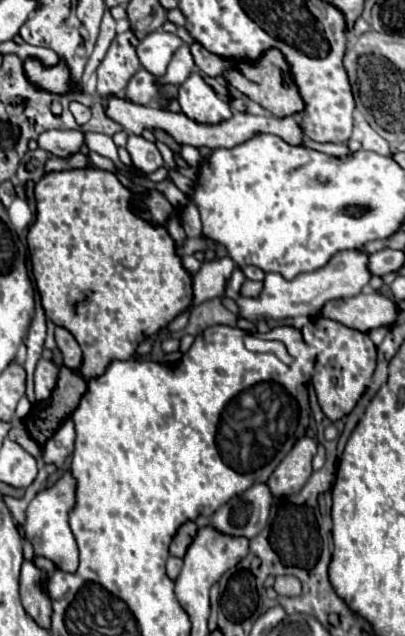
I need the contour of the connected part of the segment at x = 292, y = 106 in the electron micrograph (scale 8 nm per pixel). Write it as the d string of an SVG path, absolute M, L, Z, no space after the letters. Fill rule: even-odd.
M194 42L192 46L192 56L194 56L194 62L196 66L200 68L202 74L206 76L220 76L220 78L226 78L226 82L240 90L244 96L248 96L250 100L258 102L262 108L266 108L268 112L272 112L274 116L278 118L284 118L284 116L290 116L290 114L296 114L300 110L304 110L304 102L300 98L300 92L296 88L296 82L290 74L290 66L284 58L284 54L280 50L268 50L264 52L264 56L256 62L234 62L234 60L224 60L212 52L208 52L202 44Z

